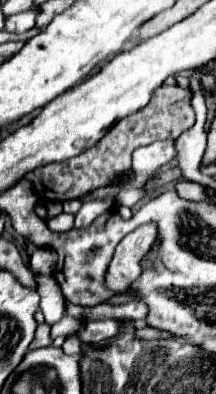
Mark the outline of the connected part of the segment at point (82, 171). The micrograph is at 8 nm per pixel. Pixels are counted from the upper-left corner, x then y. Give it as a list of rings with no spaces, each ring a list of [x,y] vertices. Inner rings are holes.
[[[161,85],[155,93],[153,99],[147,103],[145,109],[127,115],[125,119],[117,121],[109,133],[87,153],[81,153],[73,159],[67,159],[63,163],[51,163],[45,167],[39,167],[25,177],[33,183],[33,189],[37,195],[43,199],[59,199],[59,201],[69,201],[69,199],[83,199],[91,191],[99,187],[107,187],[113,183],[123,183],[123,173],[131,171],[131,153],[137,147],[151,145],[161,139],[177,139],[183,131],[191,129],[195,123],[195,111],[191,107],[191,97],[193,91],[179,87],[179,85]]]

